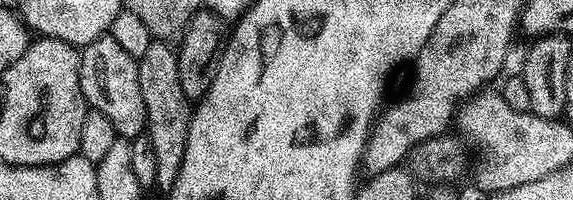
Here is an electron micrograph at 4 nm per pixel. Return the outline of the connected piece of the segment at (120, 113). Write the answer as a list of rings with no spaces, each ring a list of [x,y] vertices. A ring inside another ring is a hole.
[[[109,34],[96,38],[81,49],[78,57],[80,90],[93,111],[104,114],[112,122],[112,130],[123,140],[132,141],[146,130],[144,97],[140,95],[138,62],[112,39]]]

